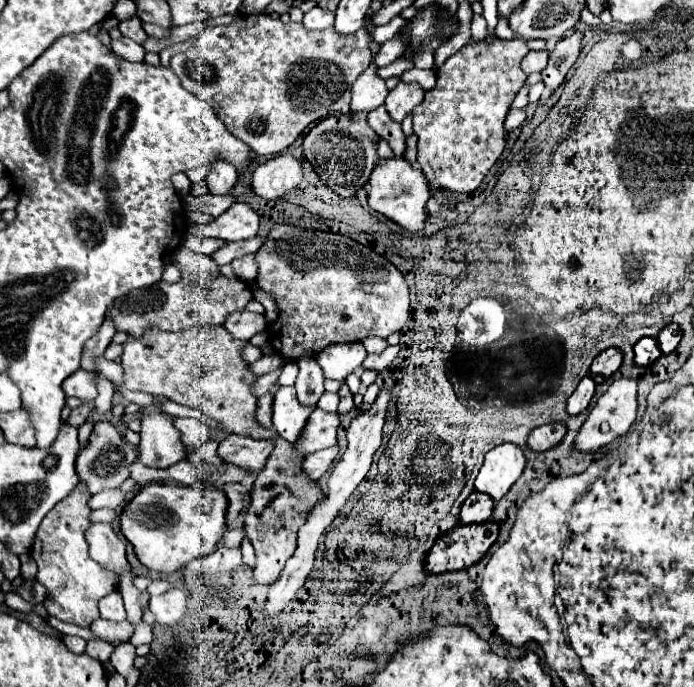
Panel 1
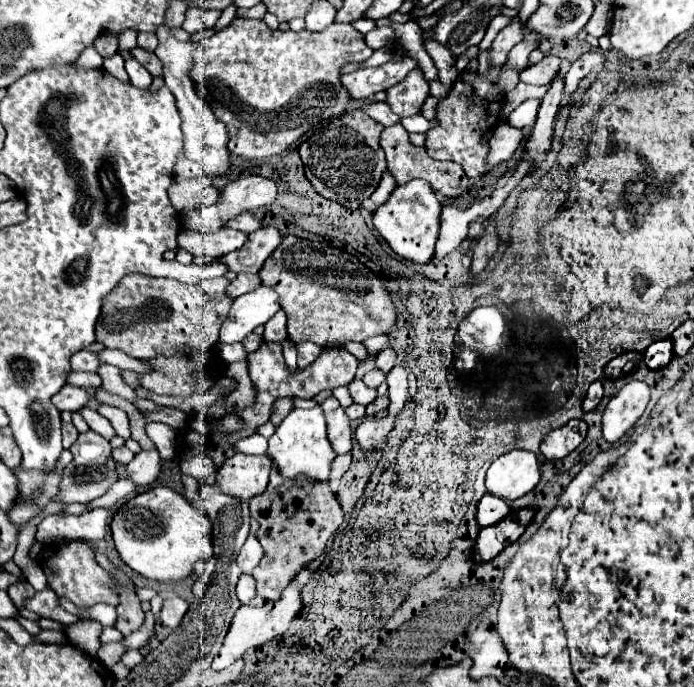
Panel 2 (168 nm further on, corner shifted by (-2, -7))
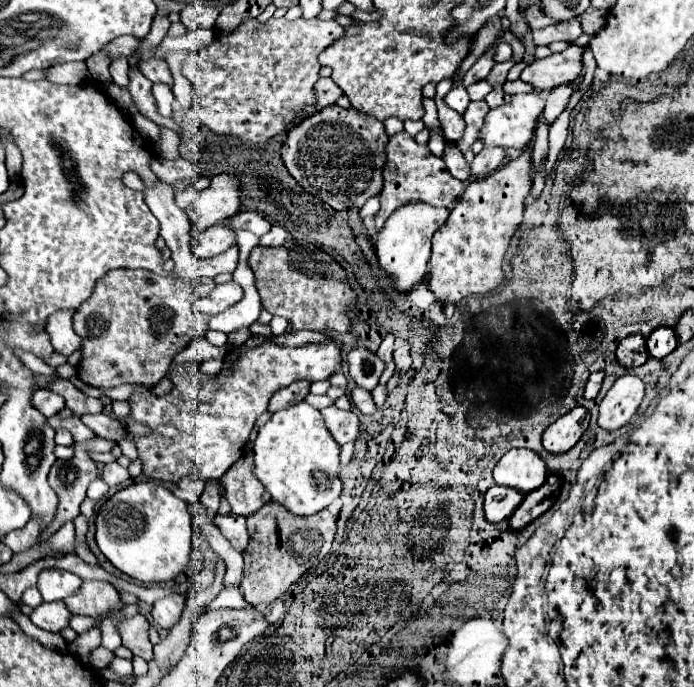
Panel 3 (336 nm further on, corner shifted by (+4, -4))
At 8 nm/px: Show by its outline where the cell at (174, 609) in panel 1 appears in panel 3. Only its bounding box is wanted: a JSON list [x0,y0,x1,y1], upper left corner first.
[151,595,187,629]

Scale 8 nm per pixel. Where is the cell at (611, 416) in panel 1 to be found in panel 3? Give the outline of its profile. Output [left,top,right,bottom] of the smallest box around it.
[599,375,645,431]

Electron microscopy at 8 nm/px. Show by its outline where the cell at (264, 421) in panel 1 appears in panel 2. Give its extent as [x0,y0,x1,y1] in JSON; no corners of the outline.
[271,398,293,426]

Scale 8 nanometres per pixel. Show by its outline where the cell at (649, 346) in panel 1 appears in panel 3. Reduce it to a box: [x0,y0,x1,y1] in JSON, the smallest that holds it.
[647,327,677,359]

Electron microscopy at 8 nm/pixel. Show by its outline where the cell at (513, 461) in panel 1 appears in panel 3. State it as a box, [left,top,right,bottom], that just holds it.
[493,449,547,493]

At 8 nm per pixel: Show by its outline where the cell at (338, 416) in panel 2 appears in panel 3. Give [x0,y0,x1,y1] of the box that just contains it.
[321,405,359,445]

